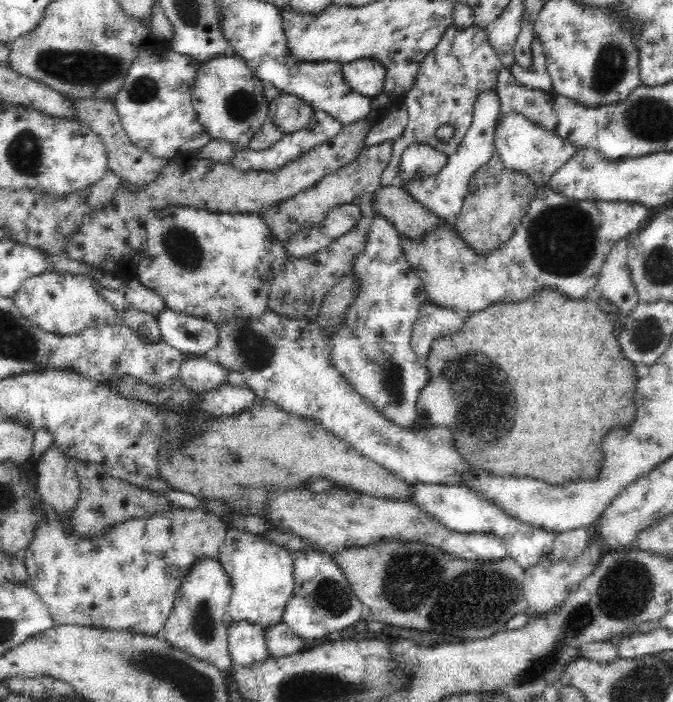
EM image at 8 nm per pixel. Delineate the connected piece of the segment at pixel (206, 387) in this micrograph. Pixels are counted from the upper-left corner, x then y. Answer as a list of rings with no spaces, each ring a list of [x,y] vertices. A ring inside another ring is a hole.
[[[188,356],[180,363],[181,383],[196,394],[217,389],[228,380],[228,372],[211,356]]]

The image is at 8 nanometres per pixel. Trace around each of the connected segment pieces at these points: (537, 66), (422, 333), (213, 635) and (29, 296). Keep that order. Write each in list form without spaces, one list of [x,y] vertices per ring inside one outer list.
[[[537,37],[532,44],[532,64],[530,64],[530,68],[521,68],[515,63],[511,68],[511,74],[524,87],[540,89],[540,91],[546,91],[548,94],[552,92],[553,85],[543,54],[542,42]]]
[[[424,303],[412,328],[411,349],[420,360],[425,361],[432,341],[459,331],[466,320],[468,316],[460,317],[451,308]]]
[[[212,558],[196,560],[196,564],[192,565],[183,577],[184,580],[180,584],[172,612],[169,614],[161,636],[189,656],[216,666],[220,672],[227,672],[233,663],[229,654],[227,635],[228,627],[233,622],[225,617],[233,592],[230,578],[219,560]]]
[[[52,271],[31,276],[20,285],[13,299],[18,310],[30,323],[57,335],[75,335],[83,333],[90,327],[123,322],[128,327],[137,330],[140,337],[144,337],[148,343],[157,343],[162,339],[156,316],[140,312],[127,304],[123,304],[119,310],[112,308],[112,305],[96,292],[86,275]]]

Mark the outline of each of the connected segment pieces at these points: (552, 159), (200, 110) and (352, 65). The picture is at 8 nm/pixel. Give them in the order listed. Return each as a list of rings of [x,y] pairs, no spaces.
[[[510,112],[498,121],[494,143],[502,163],[514,172],[526,174],[537,187],[548,185],[553,174],[577,153],[578,147],[575,144],[542,128],[539,124],[533,123],[520,114]]]
[[[235,55],[216,56],[200,63],[191,88],[191,100],[196,117],[210,140],[230,141],[238,151],[249,146],[250,139],[268,119],[271,102],[266,100],[263,84],[244,60]]]
[[[356,60],[342,65],[344,81],[361,95],[375,97],[382,92],[386,79],[384,66],[376,60]]]

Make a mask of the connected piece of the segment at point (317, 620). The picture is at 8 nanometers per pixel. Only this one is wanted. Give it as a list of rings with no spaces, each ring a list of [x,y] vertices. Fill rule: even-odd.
[[[316,550],[292,552],[294,594],[286,603],[281,621],[306,642],[326,638],[336,630],[344,630],[358,622],[365,613],[363,604],[332,556]]]

